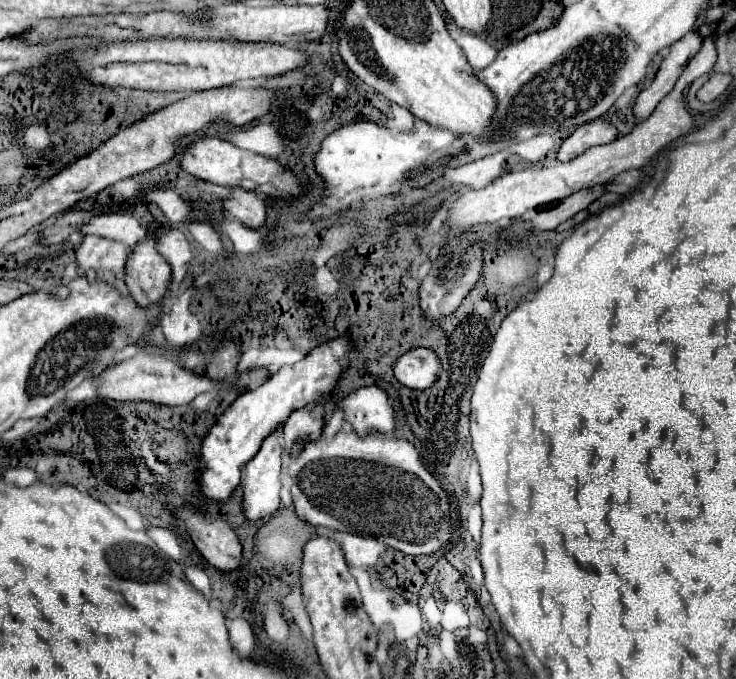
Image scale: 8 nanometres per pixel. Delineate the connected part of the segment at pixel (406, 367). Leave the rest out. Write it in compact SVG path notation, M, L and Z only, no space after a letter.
M412 349L404 353L394 365L394 377L410 389L424 391L434 385L440 373L440 357L432 349Z

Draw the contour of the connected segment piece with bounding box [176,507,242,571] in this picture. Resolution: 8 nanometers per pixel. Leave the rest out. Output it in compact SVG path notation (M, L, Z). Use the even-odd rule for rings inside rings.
M190 507L178 509L176 517L186 523L186 531L196 549L212 567L220 571L234 571L242 565L242 545L226 521L206 521L202 513L196 513Z

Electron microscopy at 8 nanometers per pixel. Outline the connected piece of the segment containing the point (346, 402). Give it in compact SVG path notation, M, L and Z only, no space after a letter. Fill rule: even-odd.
M376 385L350 393L342 399L340 409L346 413L346 421L358 435L364 435L366 429L376 429L388 435L396 431L396 411L390 397Z

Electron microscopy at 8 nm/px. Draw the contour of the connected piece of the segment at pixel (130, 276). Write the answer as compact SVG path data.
M146 239L134 247L126 261L126 285L138 305L160 301L168 289L172 271L168 261L158 253L154 239Z

